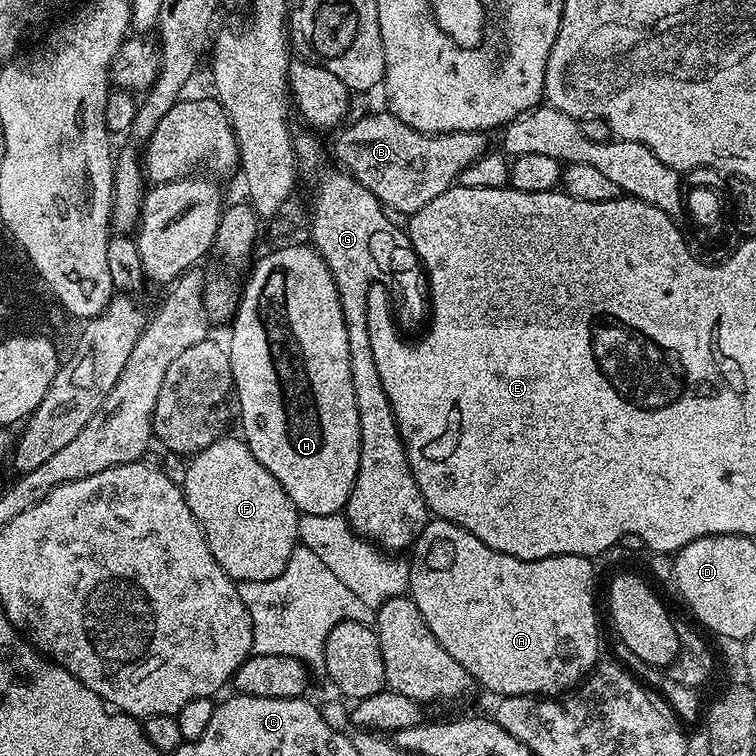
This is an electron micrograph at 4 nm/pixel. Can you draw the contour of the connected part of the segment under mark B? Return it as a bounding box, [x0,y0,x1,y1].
[336,110,489,214]

